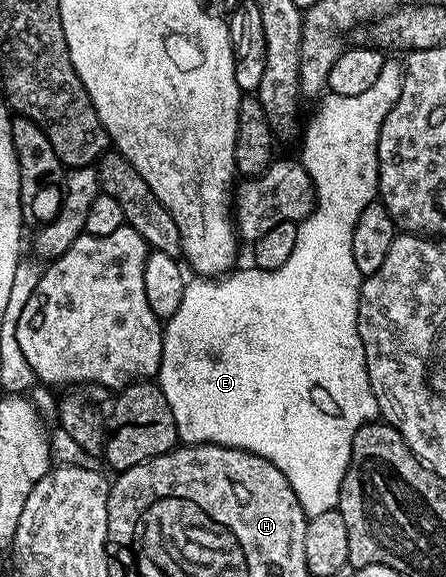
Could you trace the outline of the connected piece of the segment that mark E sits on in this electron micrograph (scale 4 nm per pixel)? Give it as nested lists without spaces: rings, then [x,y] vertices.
[[[389,58],[379,78],[364,94],[320,97],[317,113],[305,128],[305,145],[299,153],[317,191],[317,206],[307,222],[297,224],[291,258],[279,270],[246,266],[220,278],[190,279],[179,310],[163,324],[163,387],[171,414],[175,414],[178,441],[218,444],[265,458],[283,472],[309,518],[336,509],[341,483],[353,456],[355,434],[359,426],[376,421],[379,416],[357,329],[363,277],[359,266],[355,266],[355,254],[351,254],[351,238],[358,215],[379,196],[379,130],[399,98],[402,75],[402,65]]]

